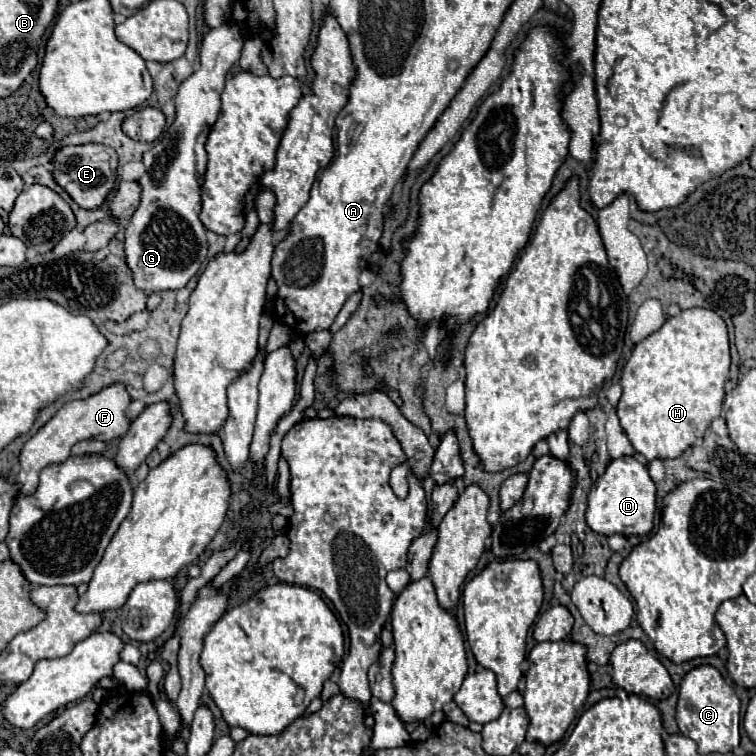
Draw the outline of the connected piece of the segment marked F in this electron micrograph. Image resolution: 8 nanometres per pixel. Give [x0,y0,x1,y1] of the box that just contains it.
[15,385,131,495]

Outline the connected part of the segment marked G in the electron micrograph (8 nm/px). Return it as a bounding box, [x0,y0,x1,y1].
[125,23,243,293]

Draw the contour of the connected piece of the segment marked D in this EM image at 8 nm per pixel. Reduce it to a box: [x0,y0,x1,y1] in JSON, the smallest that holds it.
[587,457,655,535]

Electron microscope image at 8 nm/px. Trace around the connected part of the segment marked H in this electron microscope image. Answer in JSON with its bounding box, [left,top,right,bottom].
[617,309,729,461]

